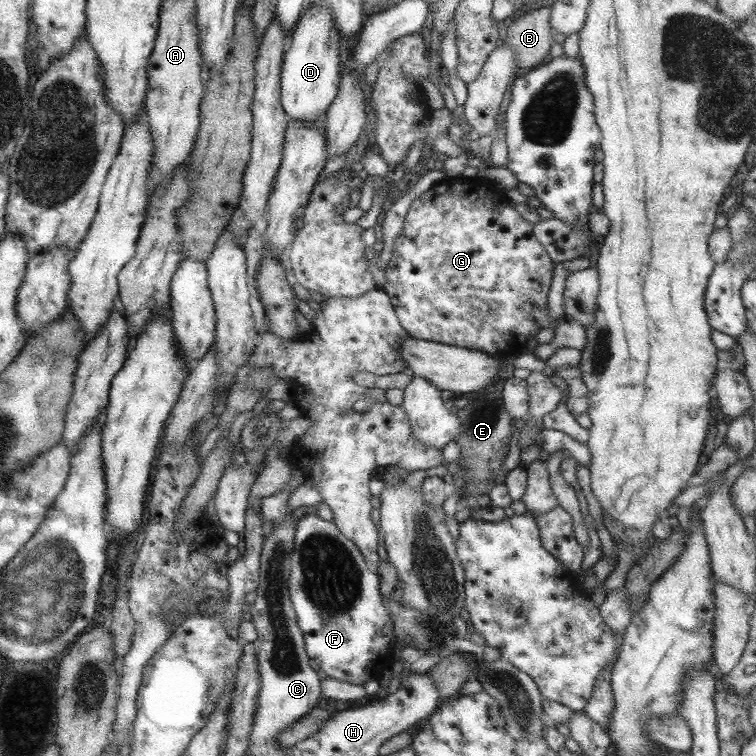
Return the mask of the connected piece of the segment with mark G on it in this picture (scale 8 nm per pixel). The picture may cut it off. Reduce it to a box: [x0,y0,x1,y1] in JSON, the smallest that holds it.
[382,178,556,356]

